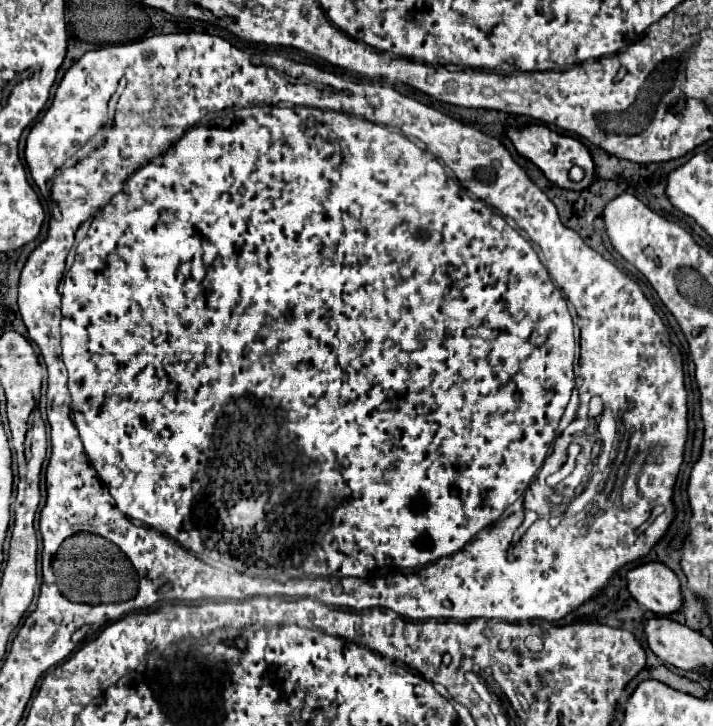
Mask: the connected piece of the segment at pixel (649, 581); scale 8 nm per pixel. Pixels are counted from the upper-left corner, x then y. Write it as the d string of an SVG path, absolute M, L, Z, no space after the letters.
M645 562L627 572L631 596L655 614L671 614L681 608L679 578L661 562Z

